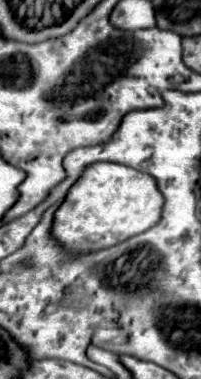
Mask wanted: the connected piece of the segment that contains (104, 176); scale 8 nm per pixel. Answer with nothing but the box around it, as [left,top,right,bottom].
[51,163,163,257]

